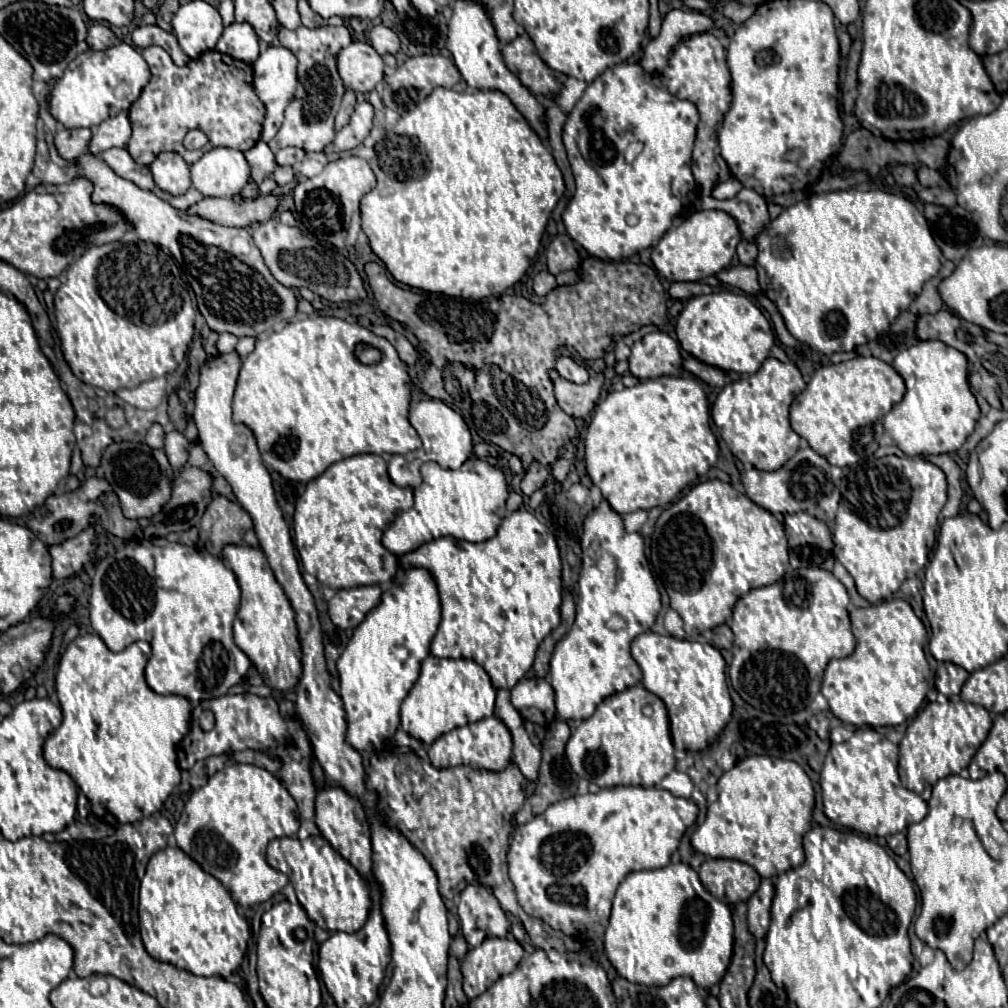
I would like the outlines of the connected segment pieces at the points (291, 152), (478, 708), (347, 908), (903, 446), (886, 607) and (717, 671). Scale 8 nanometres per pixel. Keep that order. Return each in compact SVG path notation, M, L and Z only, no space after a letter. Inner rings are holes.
M280 148L276 152L276 162L280 166L292 166L294 162L298 162L302 158L304 158L304 150L298 150L298 148Z
M428 656L422 662L418 682L400 706L400 724L412 738L430 746L442 734L448 734L458 726L468 726L470 722L490 718L494 714L494 700L496 688L492 686L486 670L482 670L482 666L474 660Z
M296 836L276 838L266 850L270 866L285 873L298 896L298 902L322 930L354 932L360 930L370 914L372 896L366 878L342 858L322 836L312 836L300 842Z
M926 340L918 342L906 350L902 350L892 366L906 382L906 394L902 402L898 402L882 420L884 436L887 443L896 444L904 454L908 456L928 456L928 454L944 454L944 452L956 452L970 432L976 426L976 420L980 416L980 408L976 404L976 398L970 392L968 386L968 360L962 352L958 352L952 346L946 346L938 340Z
M890 600L868 608L850 608L856 650L848 658L830 660L822 694L836 718L852 726L898 726L919 710L934 673L924 656L926 628L906 600Z
M648 630L648 632L634 638L632 658L638 662L638 666L642 670L642 686L646 690L650 690L652 694L656 694L666 704L672 742L678 750L686 750L686 748L688 750L702 750L728 724L730 714L732 714L732 700L728 694L728 686L726 686L726 662L720 652L718 652L718 658L714 658L704 652L700 642L678 640L678 638L662 636L662 634Z

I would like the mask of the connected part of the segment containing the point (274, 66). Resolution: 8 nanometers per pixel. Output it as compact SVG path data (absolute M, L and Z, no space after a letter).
M268 46L264 52L260 52L258 60L254 62L254 90L258 94L258 98L262 100L262 104L266 106L266 120L264 120L264 130L262 130L262 140L268 142L276 136L276 132L282 126L284 120L284 110L290 104L290 100L294 98L296 92L296 56L284 48L284 46Z

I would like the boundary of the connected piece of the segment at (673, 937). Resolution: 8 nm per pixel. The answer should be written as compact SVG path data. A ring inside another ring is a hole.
M668 864L658 870L628 874L614 898L612 916L603 945L616 972L628 982L666 986L672 978L690 976L696 986L710 988L722 980L730 964L734 945L732 914L726 902L714 898L684 864Z

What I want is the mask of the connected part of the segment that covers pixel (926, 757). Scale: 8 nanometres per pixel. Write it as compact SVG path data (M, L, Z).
M962 700L950 706L938 702L928 704L908 722L906 736L899 744L898 773L902 785L921 794L926 786L933 786L940 778L960 774L986 740L990 728L992 718L982 706L970 702L964 704Z

